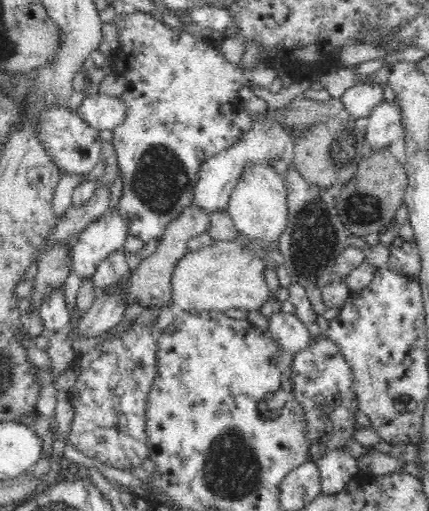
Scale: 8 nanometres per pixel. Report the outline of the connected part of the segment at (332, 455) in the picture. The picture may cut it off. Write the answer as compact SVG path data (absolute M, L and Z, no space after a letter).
M348 449L326 451L316 463L319 468L322 493L336 494L346 488L349 480L361 474L358 462Z

